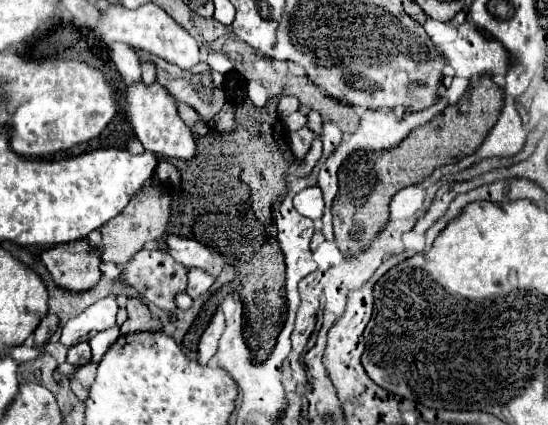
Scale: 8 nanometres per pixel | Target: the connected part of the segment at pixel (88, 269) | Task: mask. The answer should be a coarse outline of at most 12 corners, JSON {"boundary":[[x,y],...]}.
{"boundary":[[87,238],[41,254],[53,280],[89,290],[101,252]]}

